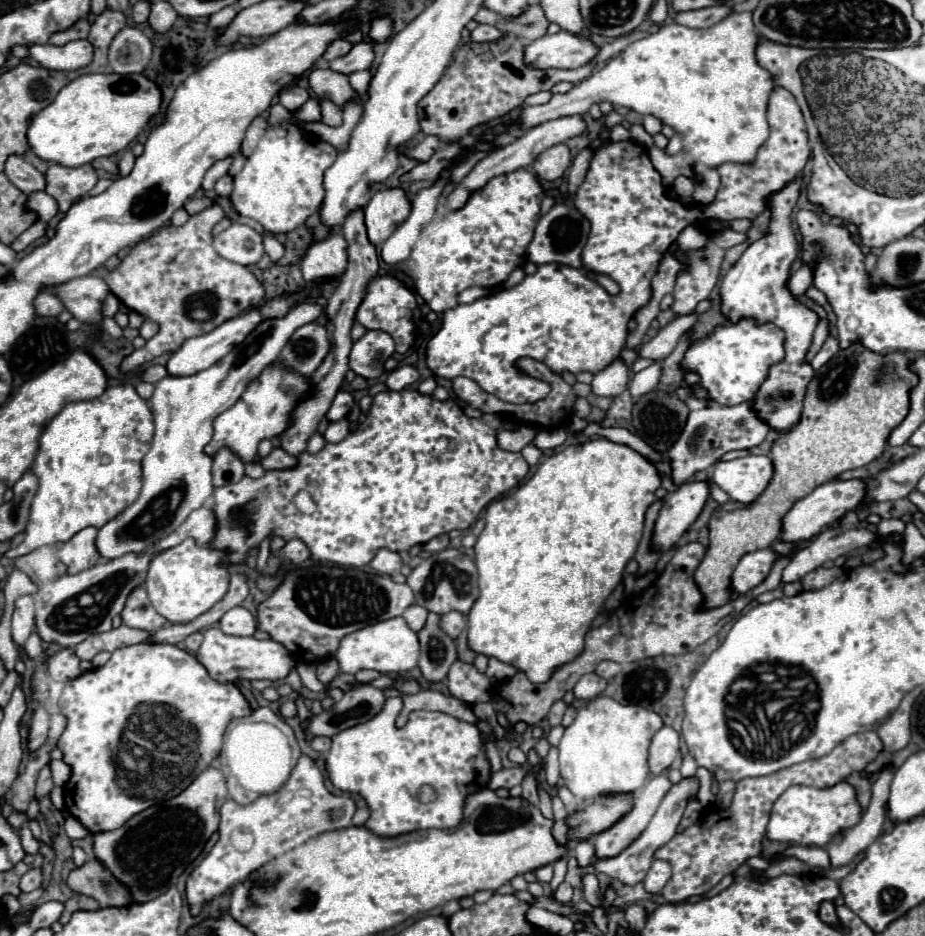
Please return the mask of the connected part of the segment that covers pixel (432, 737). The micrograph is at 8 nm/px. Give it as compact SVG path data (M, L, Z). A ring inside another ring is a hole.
M388 698L386 706L374 718L370 718L370 722L338 732L332 738L332 748L326 758L328 778L334 788L344 792L358 792L368 802L370 820L366 822L366 828L378 836L388 838L388 836L398 836L426 828L456 828L462 820L464 798L480 788L486 788L490 780L490 764L482 750L480 730L448 714L426 712L426 710L410 712L406 726L396 728L400 706L402 706L400 698ZM422 784L430 784L436 790L438 798L434 802L422 804L418 800L418 788Z

